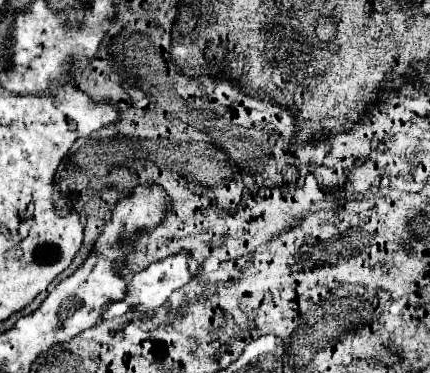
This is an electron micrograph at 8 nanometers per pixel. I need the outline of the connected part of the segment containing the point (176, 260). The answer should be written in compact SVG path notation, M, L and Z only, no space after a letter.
M183 249L183 251L175 253L175 255L169 255L169 257L163 259L163 261L157 261L157 263L149 265L149 267L143 269L141 273L135 273L133 279L131 279L131 283L129 283L127 297L125 297L123 301L119 301L119 303L111 303L111 305L105 309L103 319L119 317L119 315L123 315L123 313L127 313L127 311L131 311L131 309L151 311L151 309L161 307L175 289L179 289L179 287L183 287L185 283L191 281L193 273L191 273L191 269L189 269L189 261L191 261L191 251Z

